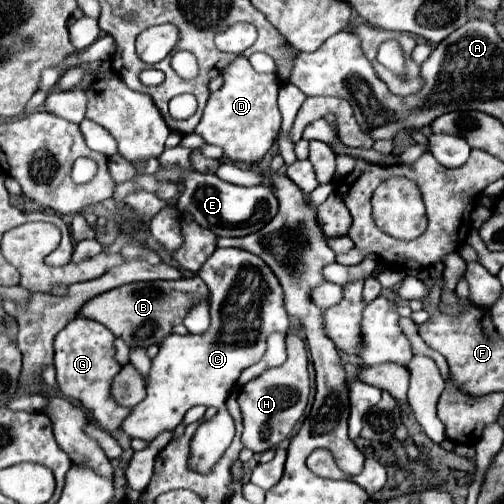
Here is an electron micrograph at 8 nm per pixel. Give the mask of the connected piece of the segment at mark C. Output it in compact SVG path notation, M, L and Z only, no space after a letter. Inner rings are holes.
M217 248L213 252L213 256L201 266L197 276L211 290L211 298L209 298L211 328L209 328L209 332L205 332L205 336L171 334L161 342L159 354L151 362L147 398L143 402L139 402L123 422L123 432L129 434L131 438L141 438L141 440L151 442L161 432L175 430L183 422L185 412L197 404L223 408L241 370L245 370L247 366L261 360L261 356L267 348L269 334L273 334L273 332L287 334L289 332L291 324L289 324L289 316L283 308L281 284L277 284L277 278L273 276L269 266L259 256L253 256L251 252L245 252L241 248Z

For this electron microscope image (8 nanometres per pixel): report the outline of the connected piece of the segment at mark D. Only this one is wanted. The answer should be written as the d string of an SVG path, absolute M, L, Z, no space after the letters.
M237 56L225 72L223 72L223 88L213 92L203 120L197 124L195 134L199 134L205 142L217 144L223 148L223 154L233 162L247 162L251 166L259 164L267 150L273 146L273 138L281 130L281 112L277 108L277 92L279 84L275 74L259 74L253 70L247 58Z

